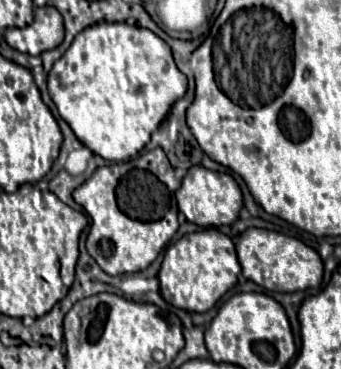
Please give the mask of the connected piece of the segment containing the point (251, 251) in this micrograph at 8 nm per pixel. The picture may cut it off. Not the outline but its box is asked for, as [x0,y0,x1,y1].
[236,229,324,293]

